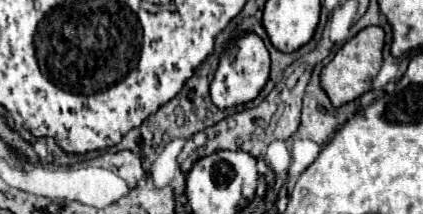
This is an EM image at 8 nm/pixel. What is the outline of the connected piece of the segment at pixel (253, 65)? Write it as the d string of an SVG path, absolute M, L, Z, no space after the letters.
M245 33L221 53L213 81L209 85L211 101L219 109L243 105L247 101L253 101L261 93L267 79L269 79L269 51L257 33Z

